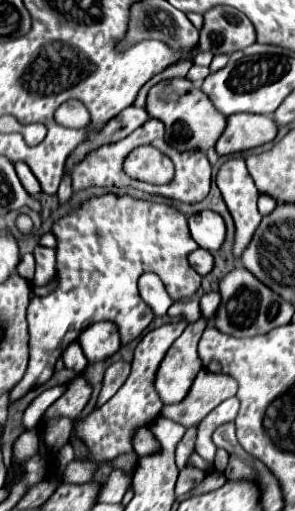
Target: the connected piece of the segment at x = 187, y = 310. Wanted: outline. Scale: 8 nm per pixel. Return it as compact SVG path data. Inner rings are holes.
M188 300L188 302L174 302L172 304L174 306L174 314L182 314L188 322L196 322L196 320L200 320L200 306L198 306L198 302L194 302L194 300Z

